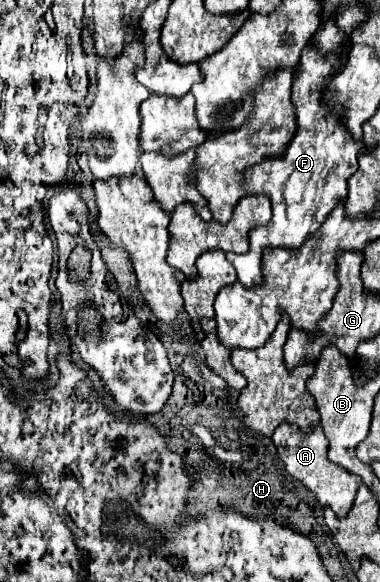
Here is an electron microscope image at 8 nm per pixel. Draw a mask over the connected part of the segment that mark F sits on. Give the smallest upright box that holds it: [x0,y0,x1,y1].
[226,20,364,288]

